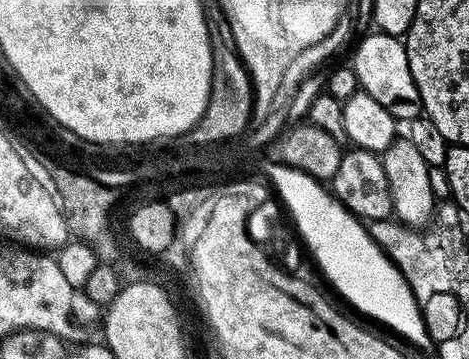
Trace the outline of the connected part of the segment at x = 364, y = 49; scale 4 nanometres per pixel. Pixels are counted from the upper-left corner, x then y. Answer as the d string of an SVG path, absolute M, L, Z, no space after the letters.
M364 33L360 37L364 38L355 50L353 69L359 81L359 90L373 96L373 100L377 100L377 104L381 104L381 108L385 108L385 112L392 114L400 123L410 124L423 114L423 101L409 68L406 45L394 34L371 33Z

